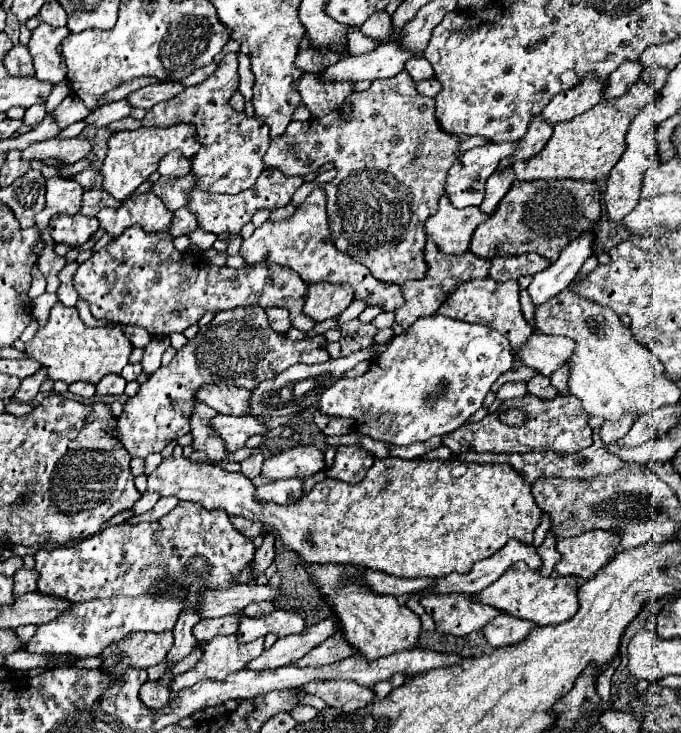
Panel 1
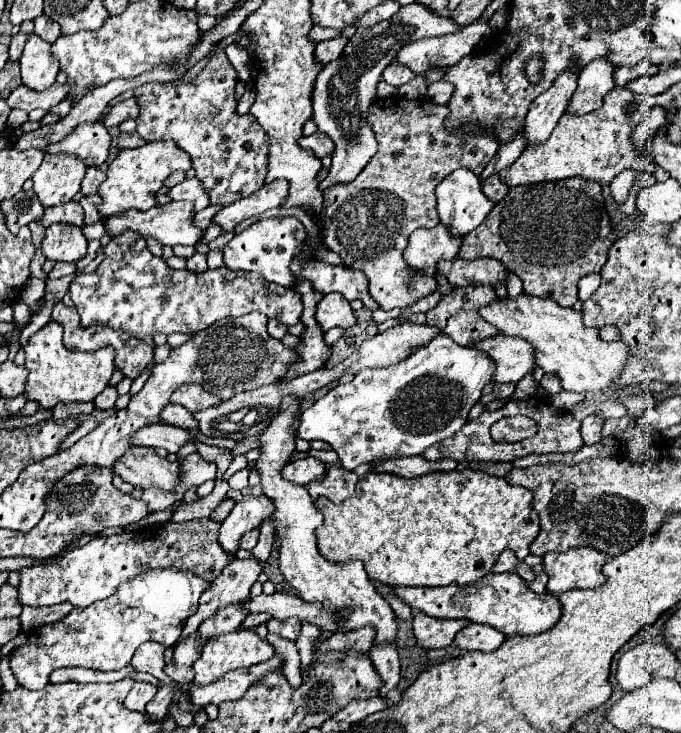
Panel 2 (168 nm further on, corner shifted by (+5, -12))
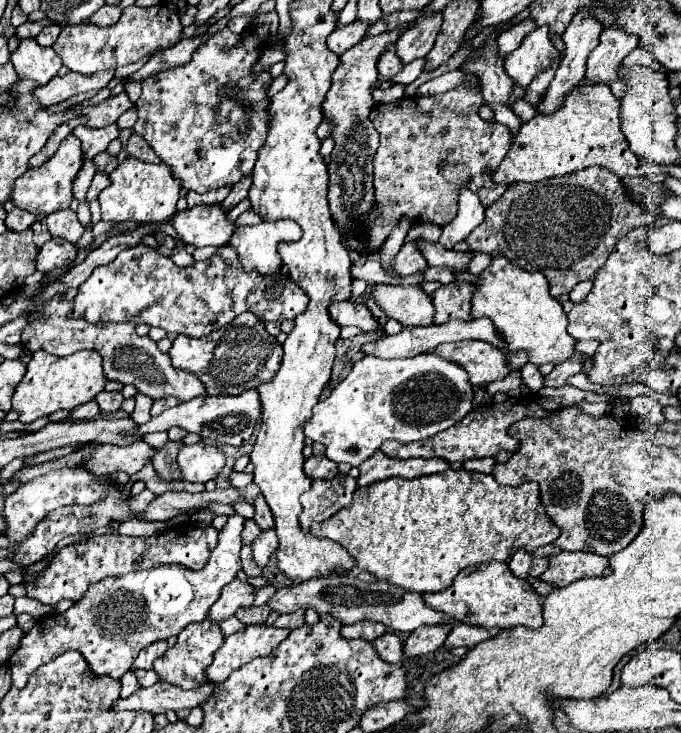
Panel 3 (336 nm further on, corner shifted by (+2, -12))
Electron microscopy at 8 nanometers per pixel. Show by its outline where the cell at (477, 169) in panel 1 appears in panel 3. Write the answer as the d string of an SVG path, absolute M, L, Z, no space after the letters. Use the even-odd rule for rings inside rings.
M458 188L458 212L454 220L442 228L440 244L450 250L454 248L454 244L466 240L466 236L482 224L484 212L486 208L474 192L470 192L468 188Z

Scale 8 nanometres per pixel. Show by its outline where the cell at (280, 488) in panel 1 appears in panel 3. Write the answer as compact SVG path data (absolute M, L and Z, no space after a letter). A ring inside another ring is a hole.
M240 514L228 518L226 526L220 530L218 546L212 550L206 566L198 572L182 566L158 566L128 572L126 576L112 576L94 584L94 588L90 588L86 596L66 612L38 620L34 628L24 634L20 648L10 656L12 684L24 688L36 668L68 650L80 652L92 666L94 674L120 678L132 668L132 662L142 648L178 636L178 632L192 622L206 620L206 612L220 598L222 588L242 570L240 536L244 522L246 518Z

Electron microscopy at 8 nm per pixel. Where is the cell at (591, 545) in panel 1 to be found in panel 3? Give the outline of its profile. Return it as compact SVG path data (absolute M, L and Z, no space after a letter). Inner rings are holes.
M560 552L548 558L548 570L540 576L554 588L568 586L580 578L608 576L608 558L594 552Z

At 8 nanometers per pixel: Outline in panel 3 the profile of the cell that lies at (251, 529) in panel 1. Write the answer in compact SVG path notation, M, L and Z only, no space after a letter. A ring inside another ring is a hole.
M246 520L246 528L244 528L244 532L242 532L242 544L250 546L250 544L258 538L260 532L262 532L262 530L260 530L260 526L258 526L254 520Z

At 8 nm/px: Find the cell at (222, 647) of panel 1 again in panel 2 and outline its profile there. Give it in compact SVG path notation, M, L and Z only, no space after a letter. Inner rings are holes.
M239 630L239 632L231 632L231 636L219 636L219 640L209 640L203 646L201 658L193 664L195 684L211 684L231 670L261 664L269 660L273 654L275 654L275 648L265 638L259 638L255 630Z

